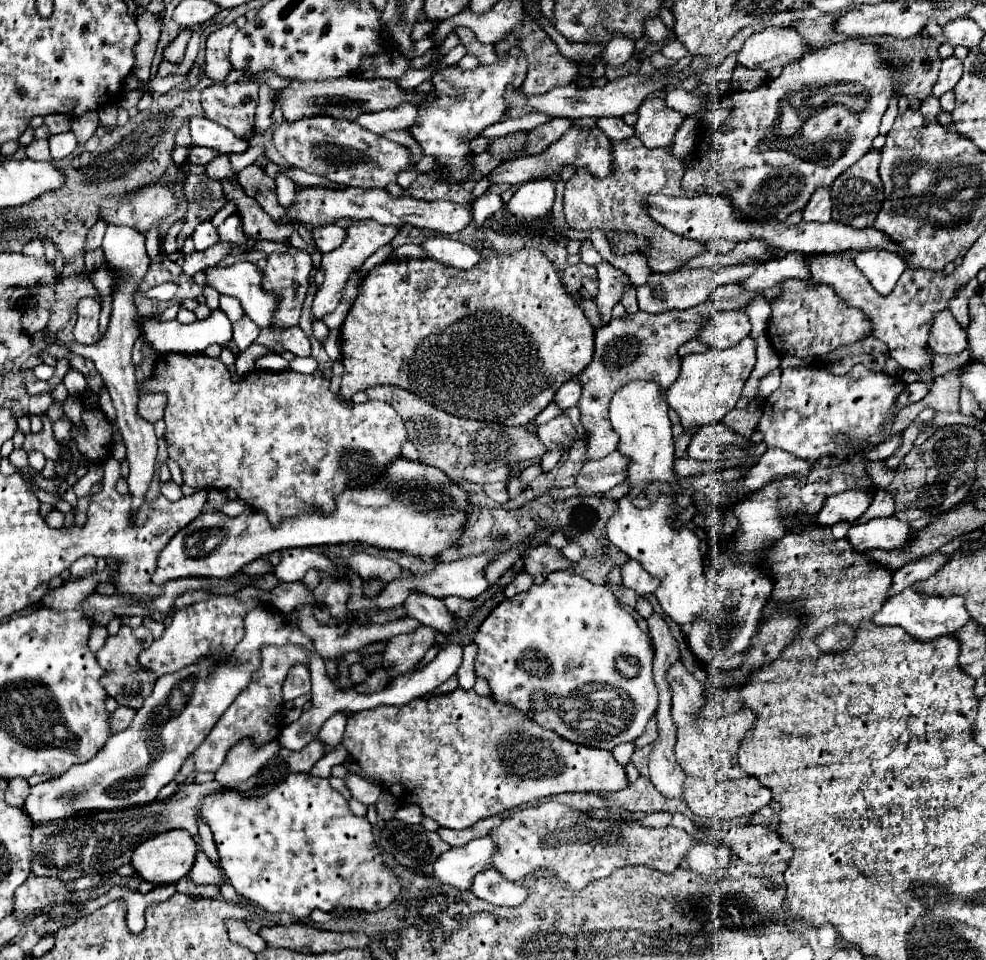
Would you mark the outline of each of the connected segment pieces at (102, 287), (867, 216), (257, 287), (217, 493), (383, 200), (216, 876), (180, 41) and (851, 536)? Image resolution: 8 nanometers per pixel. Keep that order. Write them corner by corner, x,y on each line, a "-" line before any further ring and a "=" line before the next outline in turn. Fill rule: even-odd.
102,265
98,271
94,271
94,273
90,275
90,279
92,279
94,287
98,289
98,293
100,293
104,299
108,299
114,281
110,279
110,271
106,271
106,265
=
870,149
858,163
854,163
850,169
846,169
834,183
832,183
832,195
834,195
834,207
832,207
832,221
852,225
854,229
870,227
882,207
882,195
884,187
878,175
878,163
880,153
876,149
=
238,263
232,267
206,267
204,275
206,275
206,285
214,287
218,293
236,297
242,303
244,313
260,328
271,328
271,321
278,313
280,297
274,291
264,289
264,277
256,263
=
218,489
209,490
208,501
204,507
204,512
221,512
223,505
228,499
228,497
223,494
226,494
226,492
=
300,187
296,189
294,203
286,207
286,215
290,221
298,221
310,225
312,229
320,229
326,225
336,225
340,219
376,219
382,225
416,225
442,233
462,231
472,215
466,207
450,201
418,201
412,197
392,197
386,189
330,189
330,187
=
200,853
198,859
194,861
192,871
190,871
190,879
196,881
196,883
200,883
200,885
204,885
204,883
220,883
222,869
216,867
216,865
212,865
210,859
204,853
=
182,28
174,42
164,50
162,61
168,61
175,65
180,64
184,58
188,41
192,35
193,31
191,29
=
888,517
888,519
872,519
868,523
854,523
848,529
846,539
852,543
854,551
868,549
904,549
914,531
908,529
908,523

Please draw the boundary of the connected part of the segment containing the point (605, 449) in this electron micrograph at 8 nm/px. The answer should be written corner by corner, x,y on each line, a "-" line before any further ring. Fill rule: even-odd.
744,291
734,299
714,301
708,299
706,303
686,309
686,311
664,311
664,313
634,313
622,319
612,319
610,323
602,325
594,333
594,357
590,365
576,375
576,381
582,385
582,395
578,401
580,421
586,429
586,457
588,459
602,459
604,455
617,450
619,436
613,431
608,421
608,405
612,395
630,381
654,381
666,391
680,373
680,357
678,347
690,341
698,325
698,311
724,311
724,309
744,309
748,301
754,297
752,291

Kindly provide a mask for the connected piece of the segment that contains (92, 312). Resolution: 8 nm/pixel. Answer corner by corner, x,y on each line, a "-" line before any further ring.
82,297
78,301
78,317
73,330
74,339
78,343
90,345
100,339
98,315
100,315
100,303
96,299

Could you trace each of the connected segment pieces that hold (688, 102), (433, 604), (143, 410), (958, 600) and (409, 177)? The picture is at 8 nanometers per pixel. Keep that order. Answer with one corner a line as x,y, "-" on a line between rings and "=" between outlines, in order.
670,89
670,91
666,91
666,103
672,107
672,109
676,109
676,111
680,111
682,115
692,115
692,111
694,111
694,105
696,105
696,99
688,93
688,91
684,91
684,89
=
410,591
410,595
402,603
402,607
406,609
408,617
414,617
424,625
436,627
442,633
450,633
454,627
454,621
450,617
448,609
442,605
442,601
438,597
=
144,393
138,397
138,415
148,423
156,423
158,419
162,419
164,405
166,405
166,399
162,399
162,395
=
906,589
894,597
888,597
880,609
880,613
874,615
874,623
890,623
904,627
914,639
918,641
934,641
944,635
952,635
958,631
958,627
966,625
970,621
970,615
966,611
962,597
944,597
944,595
926,595
918,593
914,589
=
416,165
414,171
408,171
406,175
398,175
398,185
404,187
404,189
408,189
408,187
412,185
412,181
414,181
420,173
424,173
424,167
422,167
422,165

